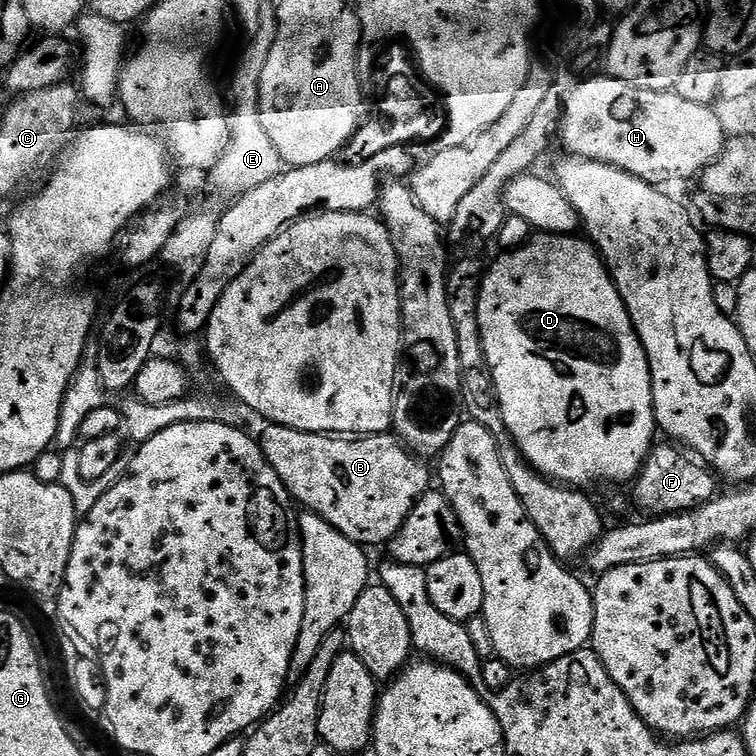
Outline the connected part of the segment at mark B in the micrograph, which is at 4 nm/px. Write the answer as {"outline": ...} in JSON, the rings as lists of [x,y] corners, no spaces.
{"outline":[[[269,423],[267,427],[259,433],[261,436],[258,436],[258,443],[268,464],[288,488],[293,501],[297,505],[304,504],[300,506],[309,512],[316,512],[355,544],[387,545],[406,522],[418,498],[429,491],[428,468],[424,465],[427,463],[395,434],[349,438],[344,434],[303,432],[274,423]]]}

